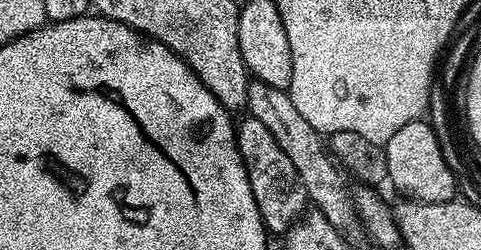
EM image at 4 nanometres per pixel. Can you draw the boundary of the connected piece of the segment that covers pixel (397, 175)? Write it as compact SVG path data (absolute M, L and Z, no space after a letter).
M417 120L398 128L398 132L390 136L384 151L388 165L388 182L400 193L400 196L426 204L451 202L457 197L457 175L447 164L442 148L439 147L438 137L427 121Z

